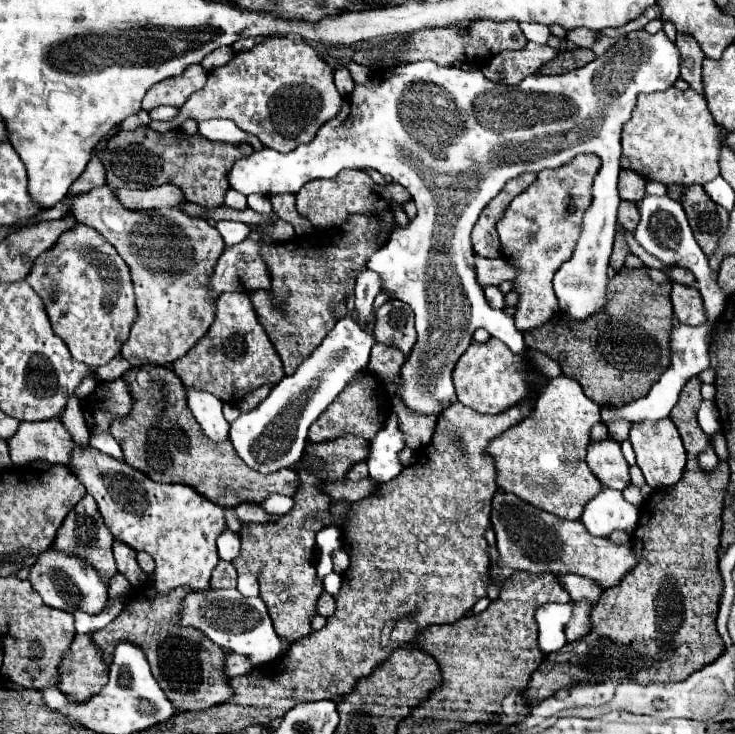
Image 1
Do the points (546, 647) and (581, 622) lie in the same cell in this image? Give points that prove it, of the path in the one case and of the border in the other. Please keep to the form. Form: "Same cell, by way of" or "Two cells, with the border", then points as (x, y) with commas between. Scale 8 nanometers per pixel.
Two cells, with the border (567, 643), (564, 629), (565, 626), (569, 623), (569, 620), (571, 620), (572, 618), (572, 602)

